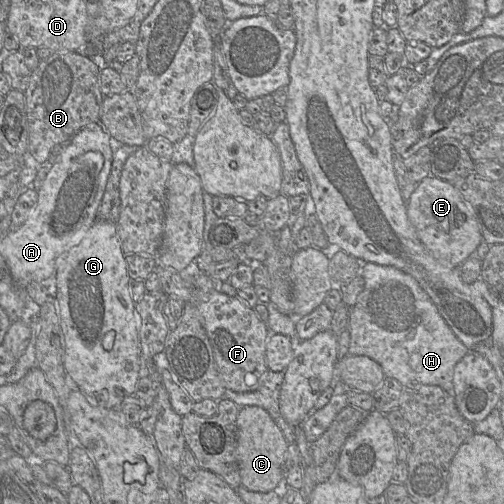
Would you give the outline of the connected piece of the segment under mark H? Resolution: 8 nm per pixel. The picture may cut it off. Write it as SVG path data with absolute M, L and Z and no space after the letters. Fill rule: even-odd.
M372 262L361 264L365 286L353 308L350 308L349 355L362 355L375 360L383 368L385 377L398 380L404 387L416 384L437 385L455 398L454 369L469 352L468 348L456 337L435 303L413 276L393 266Z

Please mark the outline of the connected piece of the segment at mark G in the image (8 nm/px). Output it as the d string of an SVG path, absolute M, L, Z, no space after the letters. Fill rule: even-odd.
M97 218L97 220L91 225L91 228L85 234L78 246L74 247L69 252L63 251L63 253L56 260L55 299L57 301L59 321L63 338L63 361L65 372L74 380L74 382L78 385L79 390L83 392L88 399L93 399L99 407L106 409L119 410L119 407L122 404L122 399L124 399L125 396L131 396L135 393L139 379L142 352L140 346L139 321L136 313L136 305L130 294L130 280L131 279L128 275L126 266L126 256L121 248L116 224L100 218Z

